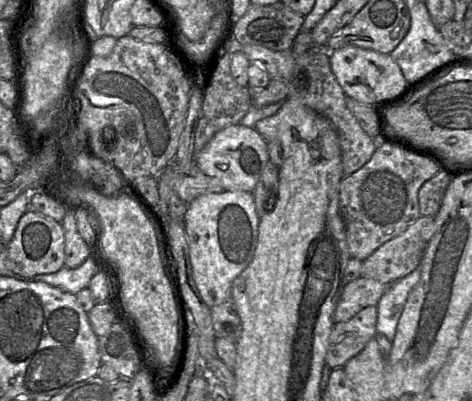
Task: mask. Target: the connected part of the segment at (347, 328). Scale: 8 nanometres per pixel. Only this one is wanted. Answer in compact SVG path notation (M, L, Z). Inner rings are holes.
M368 306L350 320L335 323L328 340L326 366L331 370L343 368L357 356L377 334L377 316L377 307Z

